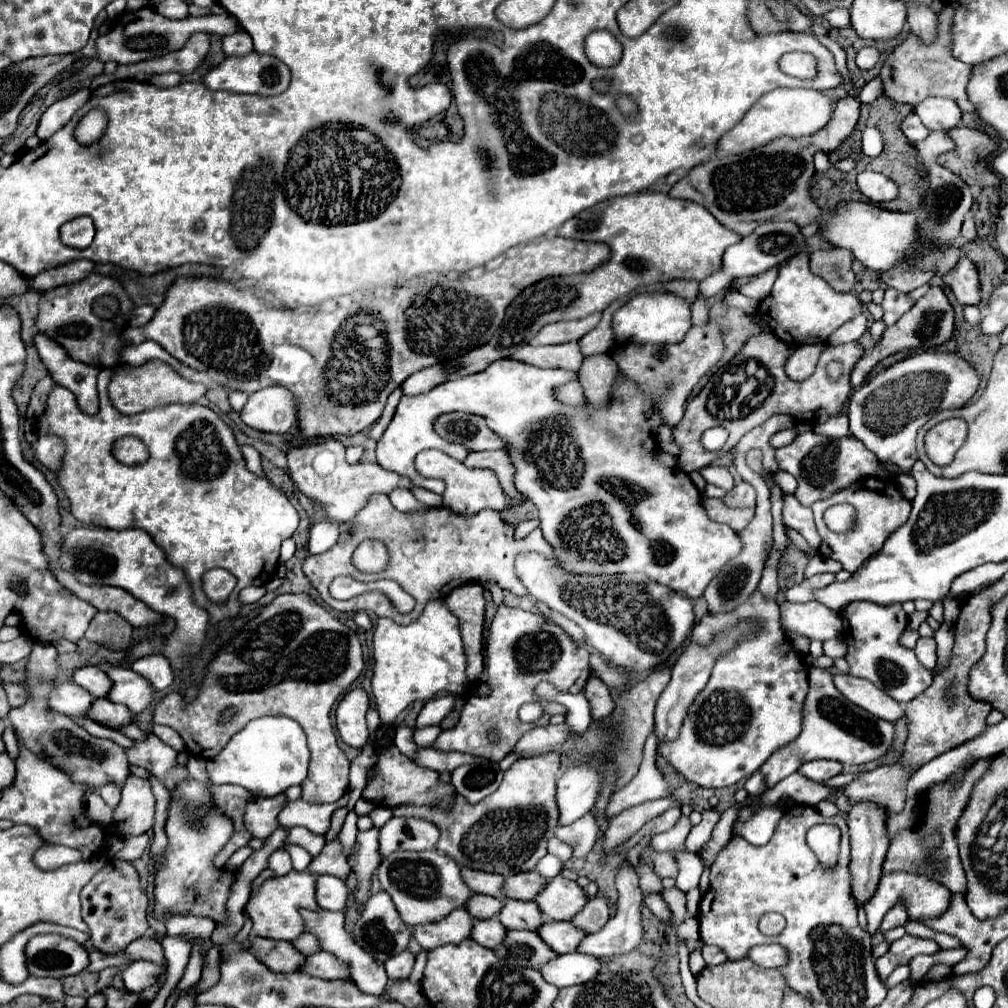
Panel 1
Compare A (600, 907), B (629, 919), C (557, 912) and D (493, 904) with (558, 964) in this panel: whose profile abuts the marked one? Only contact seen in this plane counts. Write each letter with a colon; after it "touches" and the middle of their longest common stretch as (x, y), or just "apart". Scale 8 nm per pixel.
A: apart
B: touches (588, 954)
C: apart
D: apart

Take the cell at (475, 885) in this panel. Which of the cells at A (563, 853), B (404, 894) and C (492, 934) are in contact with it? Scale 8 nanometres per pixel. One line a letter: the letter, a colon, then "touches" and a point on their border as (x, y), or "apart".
A: apart
B: touches (465, 882)
C: apart

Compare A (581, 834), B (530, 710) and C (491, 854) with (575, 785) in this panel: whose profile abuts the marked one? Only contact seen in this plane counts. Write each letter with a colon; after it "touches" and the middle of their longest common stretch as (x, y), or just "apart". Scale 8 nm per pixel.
A: touches (575, 820)
B: apart
C: touches (554, 797)

